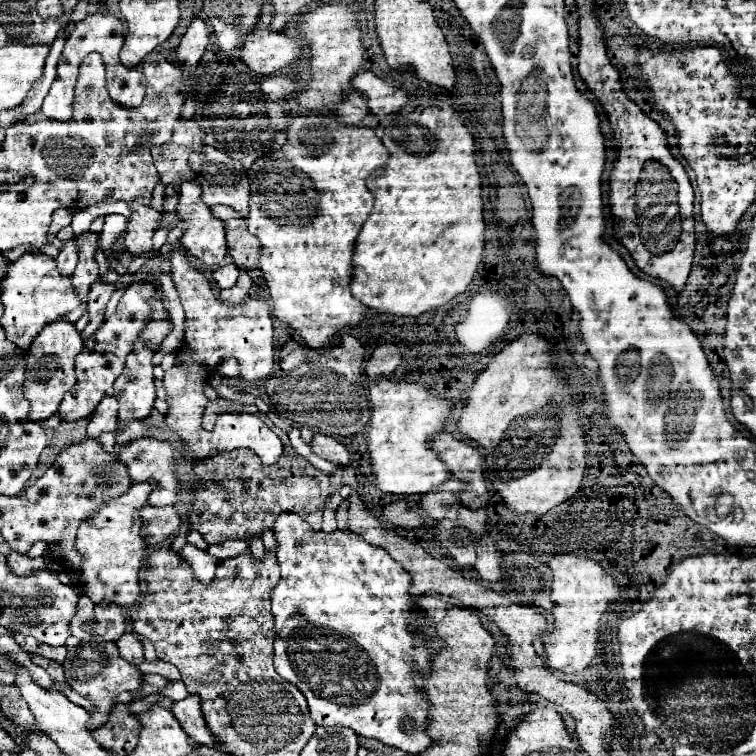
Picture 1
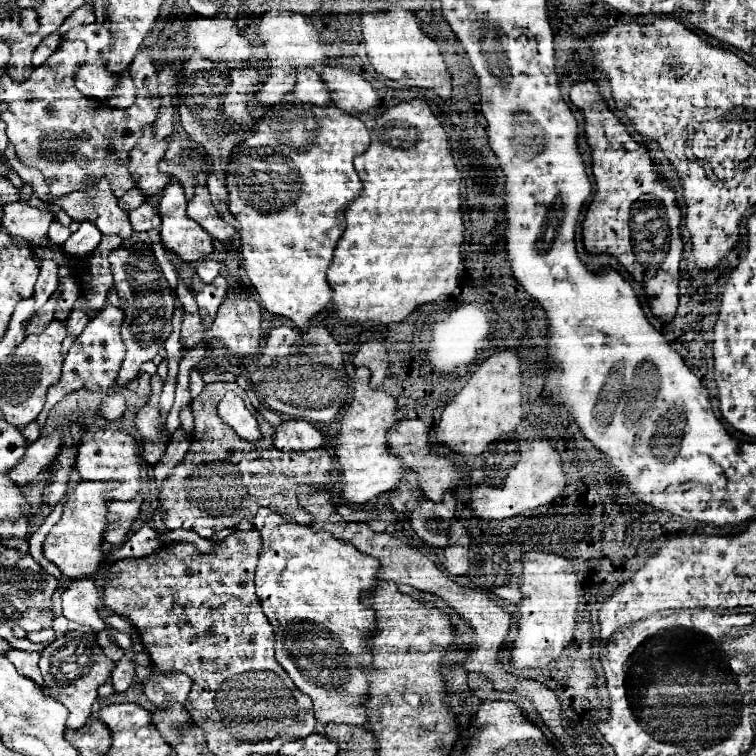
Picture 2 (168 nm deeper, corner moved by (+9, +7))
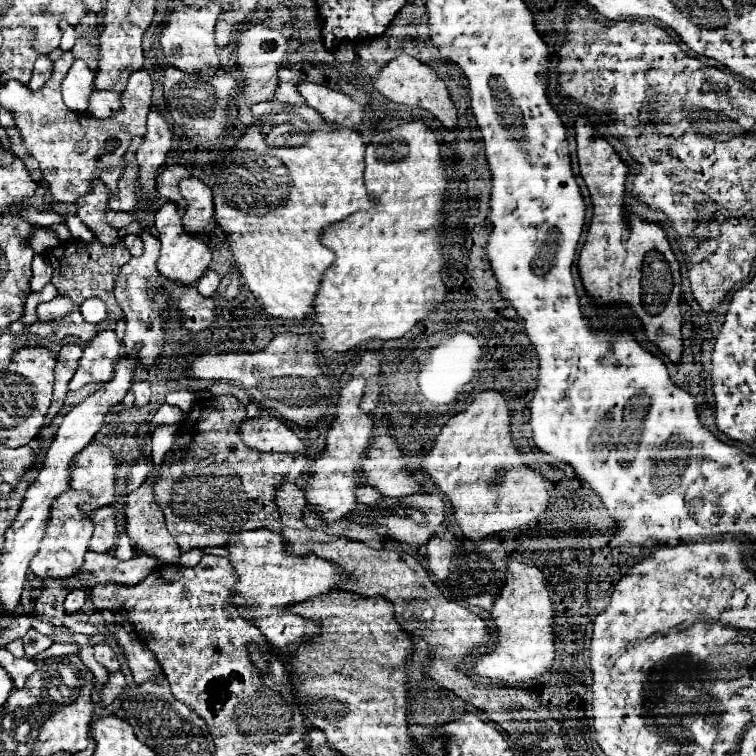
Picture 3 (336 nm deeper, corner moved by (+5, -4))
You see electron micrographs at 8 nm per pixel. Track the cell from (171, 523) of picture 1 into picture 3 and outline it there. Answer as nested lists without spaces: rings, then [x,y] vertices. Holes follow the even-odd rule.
[[[101,507],[91,513],[93,521],[93,537],[87,545],[89,551],[95,553],[111,553],[115,541],[117,541],[117,519],[115,519],[115,507]]]

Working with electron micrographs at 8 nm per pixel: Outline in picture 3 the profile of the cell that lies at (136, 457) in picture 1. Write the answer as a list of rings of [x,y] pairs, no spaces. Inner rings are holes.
[[[93,441],[71,461],[71,489],[89,495],[89,501],[81,505],[81,511],[91,513],[97,507],[105,507],[115,497],[115,467],[117,461],[109,447]]]

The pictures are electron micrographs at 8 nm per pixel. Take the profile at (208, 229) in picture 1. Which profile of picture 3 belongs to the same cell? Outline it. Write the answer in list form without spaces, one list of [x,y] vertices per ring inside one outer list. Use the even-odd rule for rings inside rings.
[[[165,203],[157,215],[155,215],[155,229],[159,235],[159,243],[161,243],[161,257],[157,259],[157,269],[163,277],[167,277],[169,281],[175,281],[179,285],[195,285],[197,279],[207,271],[209,263],[211,263],[211,251],[207,249],[207,245],[193,237],[187,235],[181,227],[181,213],[179,207],[173,203]]]

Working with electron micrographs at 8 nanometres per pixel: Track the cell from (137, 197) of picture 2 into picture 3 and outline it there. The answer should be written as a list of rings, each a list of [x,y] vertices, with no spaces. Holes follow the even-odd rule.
[[[107,211],[107,221],[111,227],[115,229],[121,229],[121,227],[127,227],[131,221],[135,221],[133,213],[121,213],[121,211]]]

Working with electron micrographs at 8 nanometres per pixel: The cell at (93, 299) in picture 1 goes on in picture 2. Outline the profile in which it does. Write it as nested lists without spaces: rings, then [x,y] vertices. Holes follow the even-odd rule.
[[[73,310],[71,314],[69,314],[69,320],[66,322],[67,334],[71,336],[71,338],[76,337],[83,328],[85,328],[85,324],[89,322],[89,316],[87,316],[87,312],[85,310]]]

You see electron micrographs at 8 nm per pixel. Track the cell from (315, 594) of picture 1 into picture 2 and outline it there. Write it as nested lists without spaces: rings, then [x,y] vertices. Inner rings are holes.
[[[259,508],[253,526],[261,532],[263,548],[255,570],[255,590],[263,604],[263,612],[275,630],[275,658],[291,676],[295,686],[313,700],[315,718],[323,726],[349,724],[367,726],[367,674],[371,672],[373,652],[367,648],[377,632],[377,618],[371,606],[363,604],[363,592],[379,584],[379,560],[359,552],[347,540],[331,536],[331,532],[313,532],[311,526],[283,520],[271,508]]]

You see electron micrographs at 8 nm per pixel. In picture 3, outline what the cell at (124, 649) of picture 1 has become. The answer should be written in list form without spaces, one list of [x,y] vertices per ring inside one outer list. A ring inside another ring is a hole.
[[[97,643],[95,645],[95,659],[107,669],[107,671],[119,671],[119,663],[117,657],[113,653],[113,649],[105,643]]]

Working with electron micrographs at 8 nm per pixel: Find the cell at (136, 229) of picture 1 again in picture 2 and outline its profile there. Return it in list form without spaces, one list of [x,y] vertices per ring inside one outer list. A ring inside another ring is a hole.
[[[99,180],[99,184],[89,190],[79,190],[53,198],[53,202],[61,206],[75,222],[91,220],[101,230],[101,234],[117,234],[123,240],[133,236],[129,216],[125,210],[119,208],[107,180]]]

